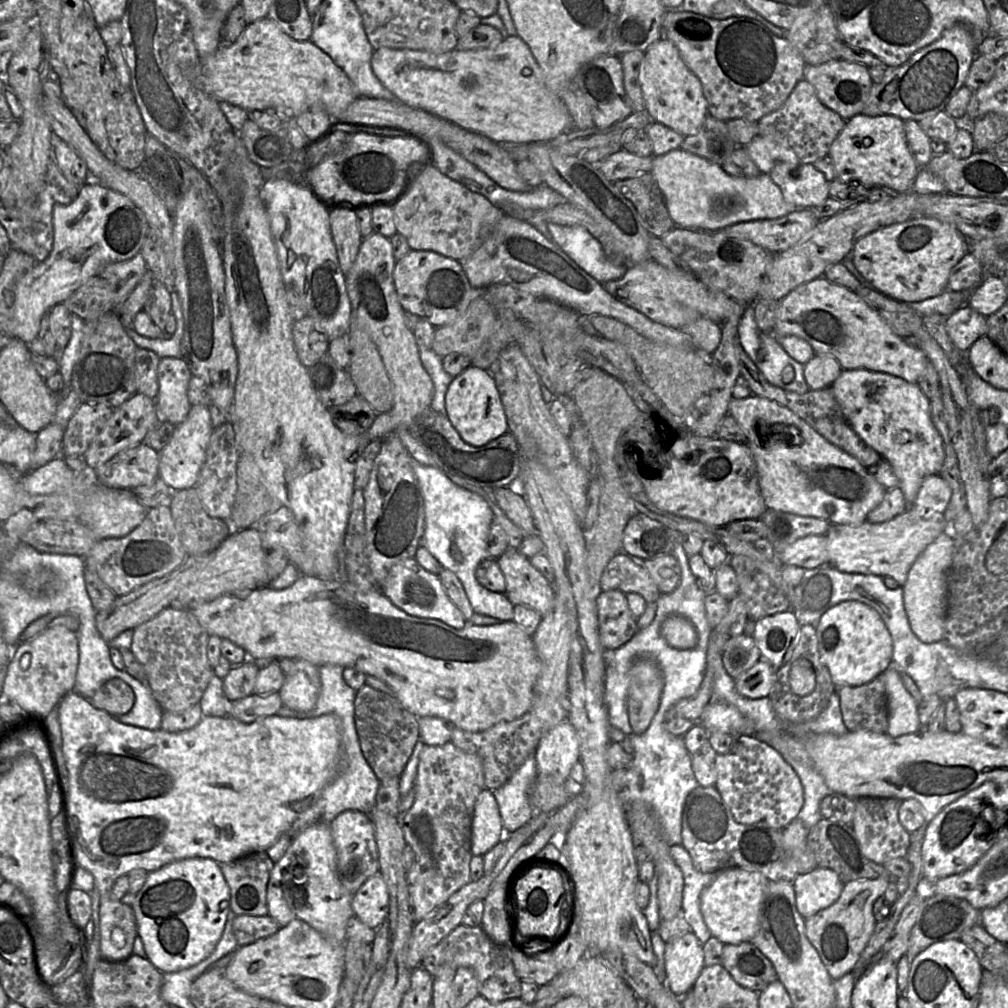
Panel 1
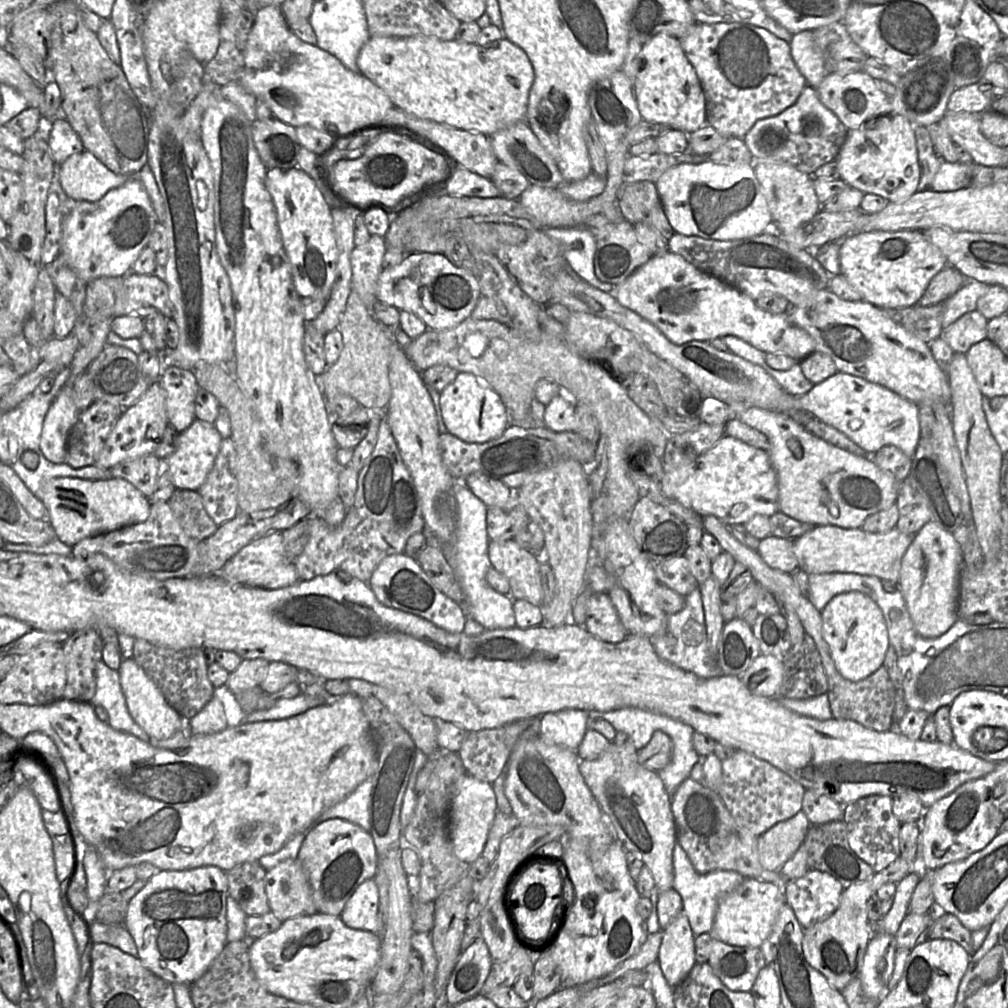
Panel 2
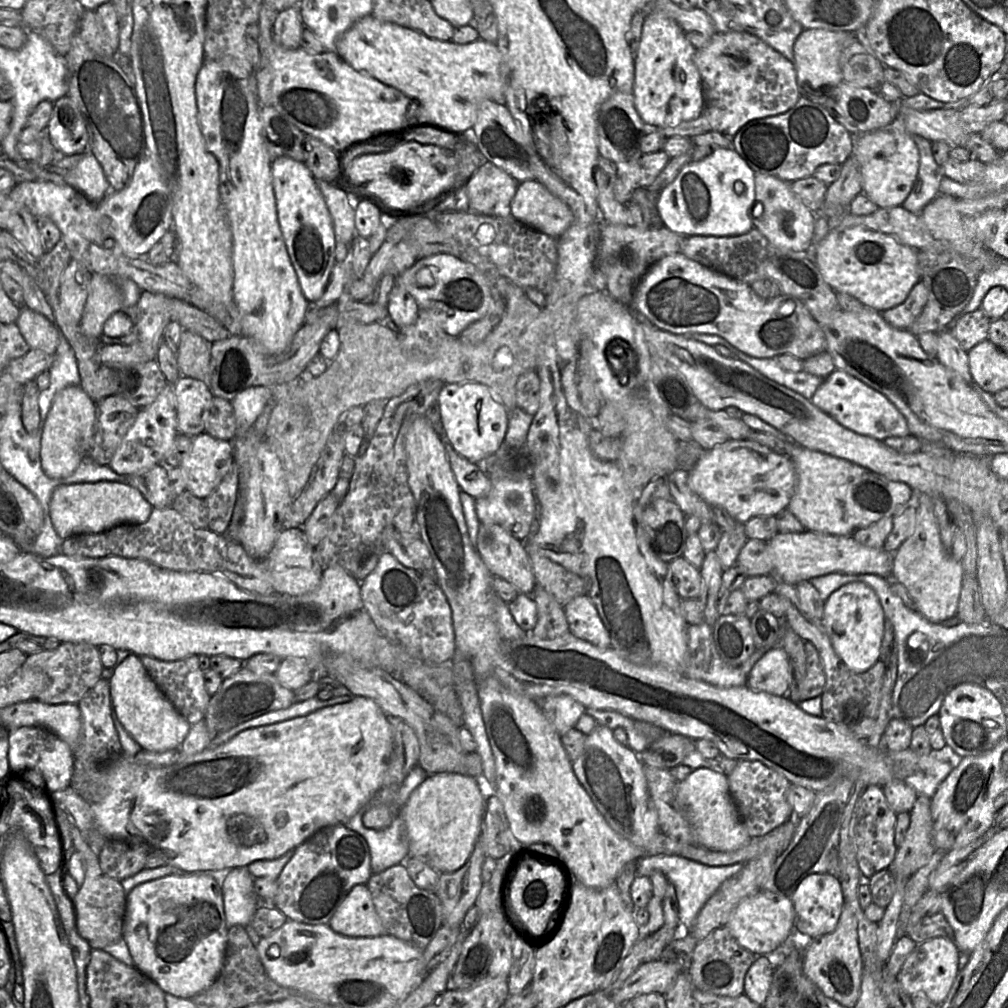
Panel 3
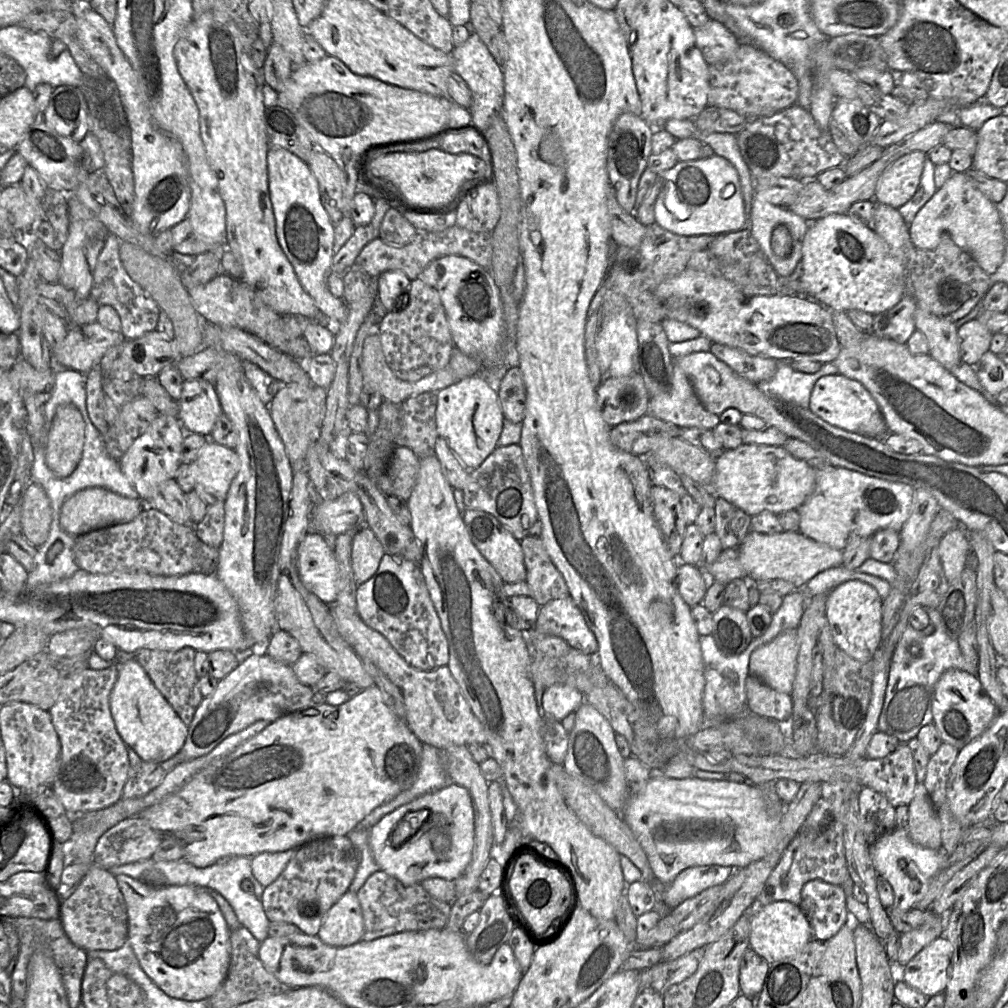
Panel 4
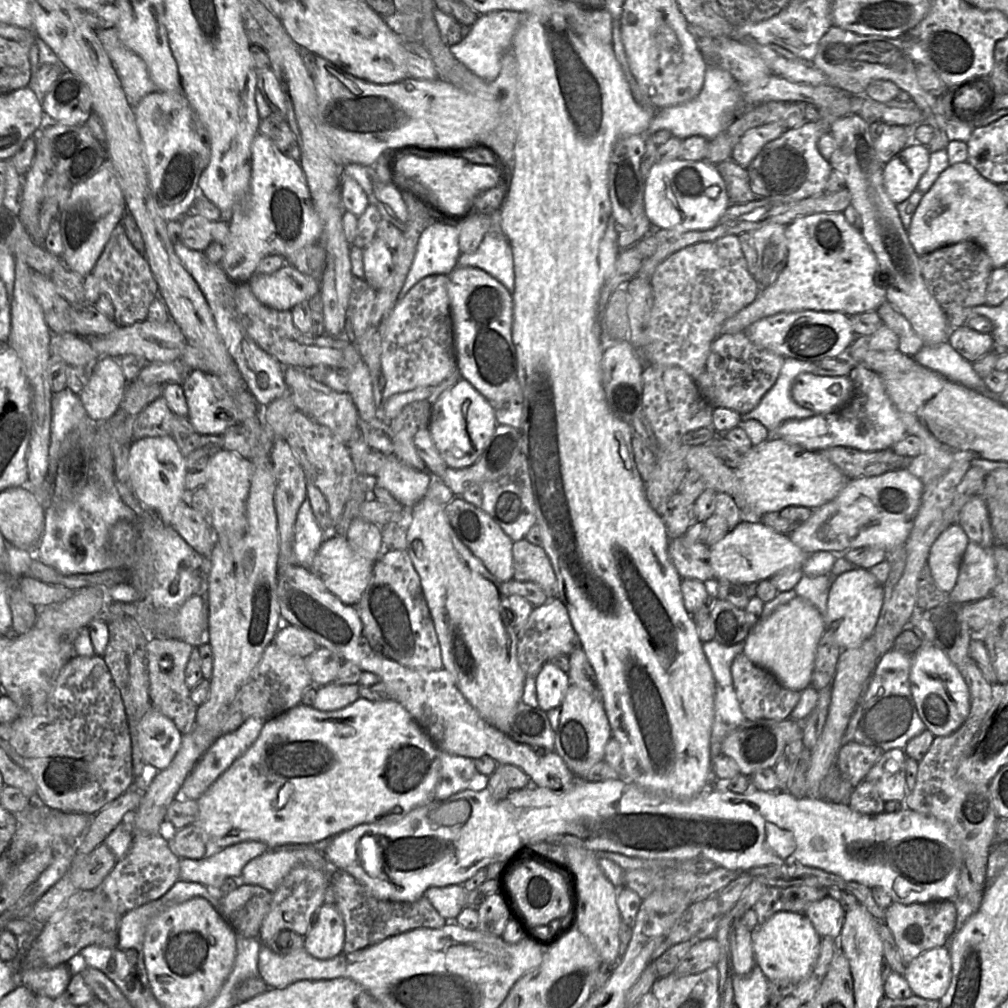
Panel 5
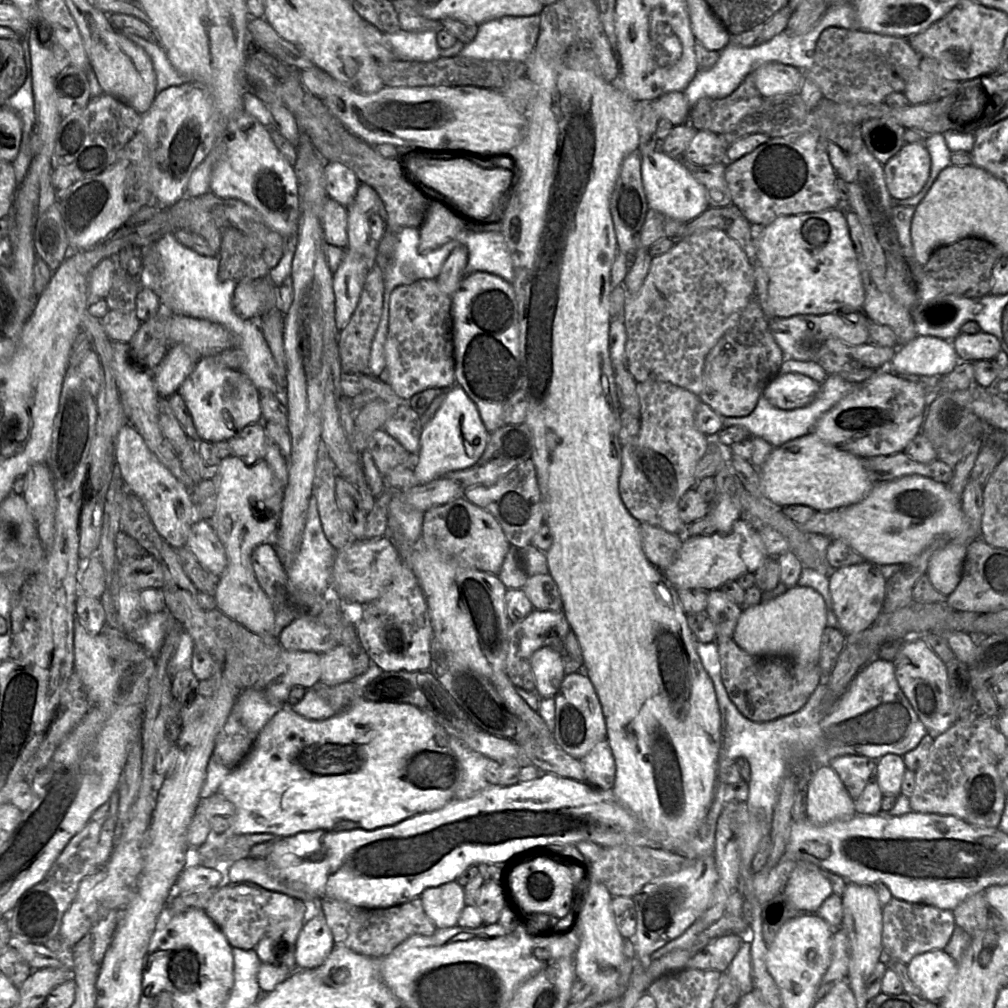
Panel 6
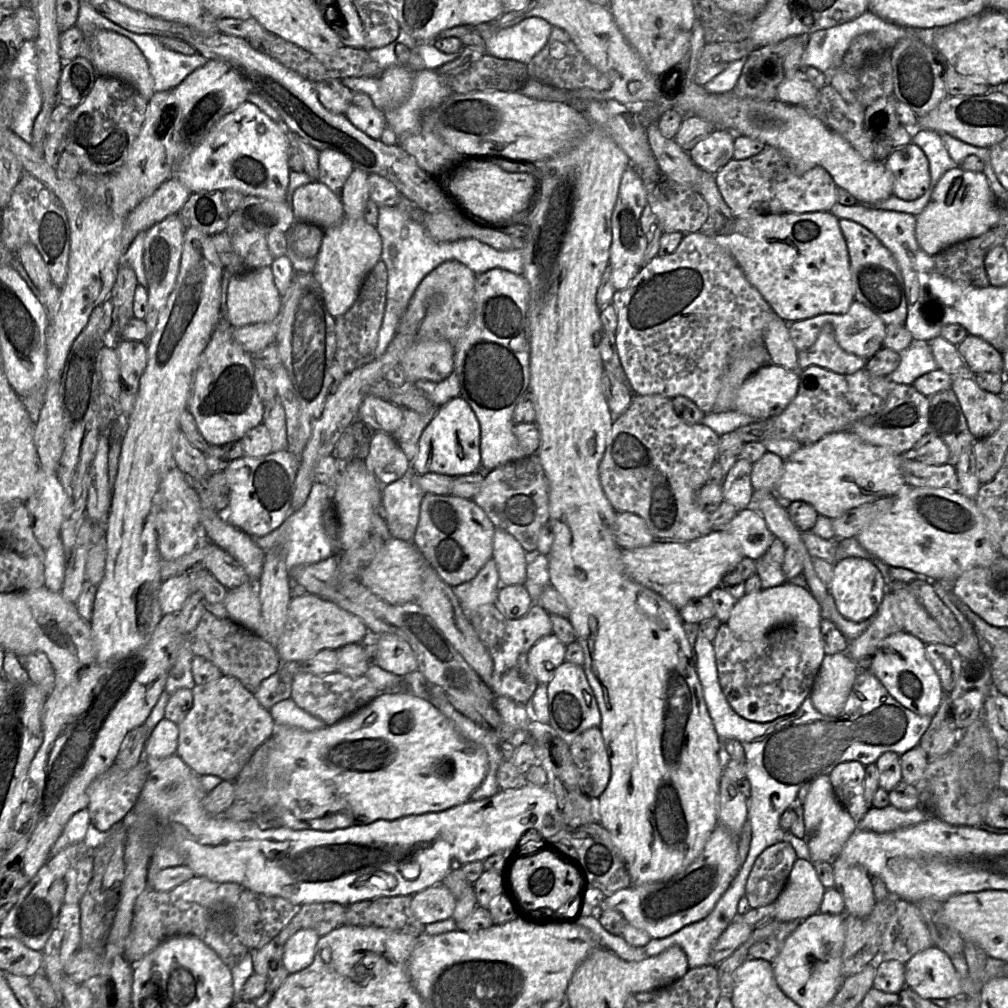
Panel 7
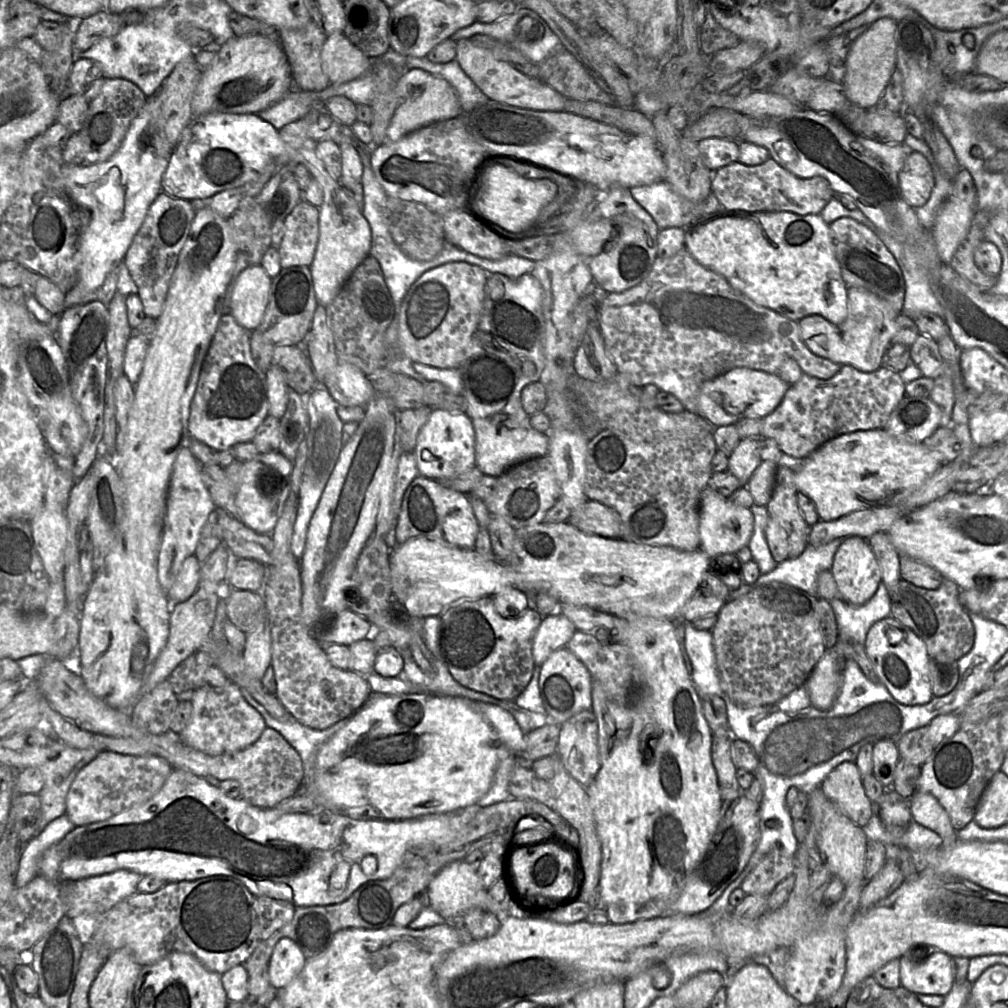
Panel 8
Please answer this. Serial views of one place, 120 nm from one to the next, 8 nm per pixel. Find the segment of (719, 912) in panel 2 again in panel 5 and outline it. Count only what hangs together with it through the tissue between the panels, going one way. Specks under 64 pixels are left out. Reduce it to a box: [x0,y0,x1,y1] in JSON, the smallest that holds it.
[752,911,822,983]

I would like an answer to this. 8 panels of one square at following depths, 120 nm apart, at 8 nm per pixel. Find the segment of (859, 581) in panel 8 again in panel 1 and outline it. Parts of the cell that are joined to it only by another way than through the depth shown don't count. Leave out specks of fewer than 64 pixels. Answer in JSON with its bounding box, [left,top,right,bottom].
[814,600,893,687]

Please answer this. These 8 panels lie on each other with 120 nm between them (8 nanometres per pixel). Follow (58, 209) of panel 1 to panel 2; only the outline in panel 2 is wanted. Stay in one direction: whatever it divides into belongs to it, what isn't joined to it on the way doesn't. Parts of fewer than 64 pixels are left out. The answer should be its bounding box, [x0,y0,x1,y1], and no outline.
[60,178,157,284]

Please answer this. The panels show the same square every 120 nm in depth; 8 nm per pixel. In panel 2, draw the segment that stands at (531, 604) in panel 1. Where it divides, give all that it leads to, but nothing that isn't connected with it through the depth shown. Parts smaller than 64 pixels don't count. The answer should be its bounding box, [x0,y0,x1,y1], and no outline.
[488,539,543,606]

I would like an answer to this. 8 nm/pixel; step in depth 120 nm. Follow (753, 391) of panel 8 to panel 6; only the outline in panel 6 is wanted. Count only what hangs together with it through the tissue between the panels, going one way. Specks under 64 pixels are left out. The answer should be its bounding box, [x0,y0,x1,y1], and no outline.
[762,373,821,410]

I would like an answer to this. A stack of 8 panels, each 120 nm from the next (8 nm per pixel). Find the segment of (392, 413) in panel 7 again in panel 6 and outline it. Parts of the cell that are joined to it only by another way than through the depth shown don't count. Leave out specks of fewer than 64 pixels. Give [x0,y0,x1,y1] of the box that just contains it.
[382,402,423,453]

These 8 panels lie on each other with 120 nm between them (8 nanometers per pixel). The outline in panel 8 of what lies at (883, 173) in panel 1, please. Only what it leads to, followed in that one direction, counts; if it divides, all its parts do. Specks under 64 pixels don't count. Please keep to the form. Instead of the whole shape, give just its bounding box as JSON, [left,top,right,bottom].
[899,151,934,208]

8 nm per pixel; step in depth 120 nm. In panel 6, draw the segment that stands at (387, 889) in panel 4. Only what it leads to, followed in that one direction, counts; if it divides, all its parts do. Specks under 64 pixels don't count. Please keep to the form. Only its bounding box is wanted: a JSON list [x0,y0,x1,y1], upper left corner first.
[318,898,437,958]

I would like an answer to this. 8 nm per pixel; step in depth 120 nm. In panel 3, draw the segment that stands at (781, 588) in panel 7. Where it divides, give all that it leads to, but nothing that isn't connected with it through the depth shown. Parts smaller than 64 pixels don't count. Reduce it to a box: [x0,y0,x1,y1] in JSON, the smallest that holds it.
[747,645,793,696]

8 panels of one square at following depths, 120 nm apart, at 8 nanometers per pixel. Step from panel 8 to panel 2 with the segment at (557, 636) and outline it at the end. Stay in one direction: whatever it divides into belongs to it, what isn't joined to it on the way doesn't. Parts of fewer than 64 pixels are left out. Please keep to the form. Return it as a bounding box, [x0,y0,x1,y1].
[540,708,588,752]

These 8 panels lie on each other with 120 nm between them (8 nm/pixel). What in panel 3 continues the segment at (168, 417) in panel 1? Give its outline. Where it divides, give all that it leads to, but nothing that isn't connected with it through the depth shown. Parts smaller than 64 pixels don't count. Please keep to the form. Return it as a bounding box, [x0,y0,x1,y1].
[171,375,213,437]

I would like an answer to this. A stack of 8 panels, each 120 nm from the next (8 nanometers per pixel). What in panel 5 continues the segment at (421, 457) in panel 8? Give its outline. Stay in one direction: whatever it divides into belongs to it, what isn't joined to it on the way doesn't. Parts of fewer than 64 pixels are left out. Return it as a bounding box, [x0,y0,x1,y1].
[374,379,498,507]

